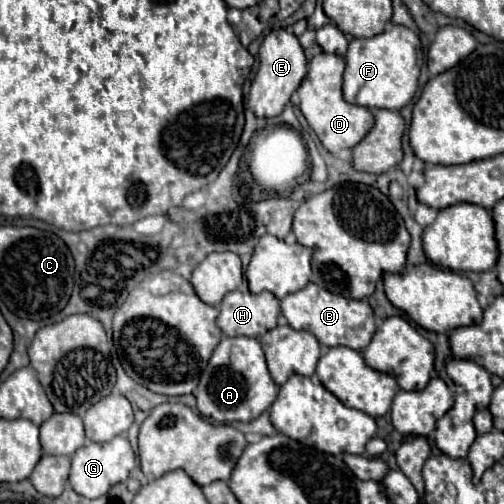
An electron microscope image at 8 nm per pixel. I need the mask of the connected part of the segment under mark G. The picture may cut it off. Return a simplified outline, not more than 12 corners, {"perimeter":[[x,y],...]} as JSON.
{"perimeter":[[116,436],[72,454],[70,486],[100,498],[134,466],[130,442]]}

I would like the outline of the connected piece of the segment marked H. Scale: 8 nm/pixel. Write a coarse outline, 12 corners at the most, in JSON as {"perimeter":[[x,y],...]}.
{"perimeter":[[230,292],[216,324],[258,338],[278,324],[274,294]]}

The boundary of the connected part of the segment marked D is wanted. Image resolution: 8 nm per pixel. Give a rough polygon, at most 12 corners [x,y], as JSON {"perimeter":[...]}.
{"perimeter":[[320,52],[302,80],[300,110],[326,150],[354,148],[368,108],[342,98],[344,58]]}

